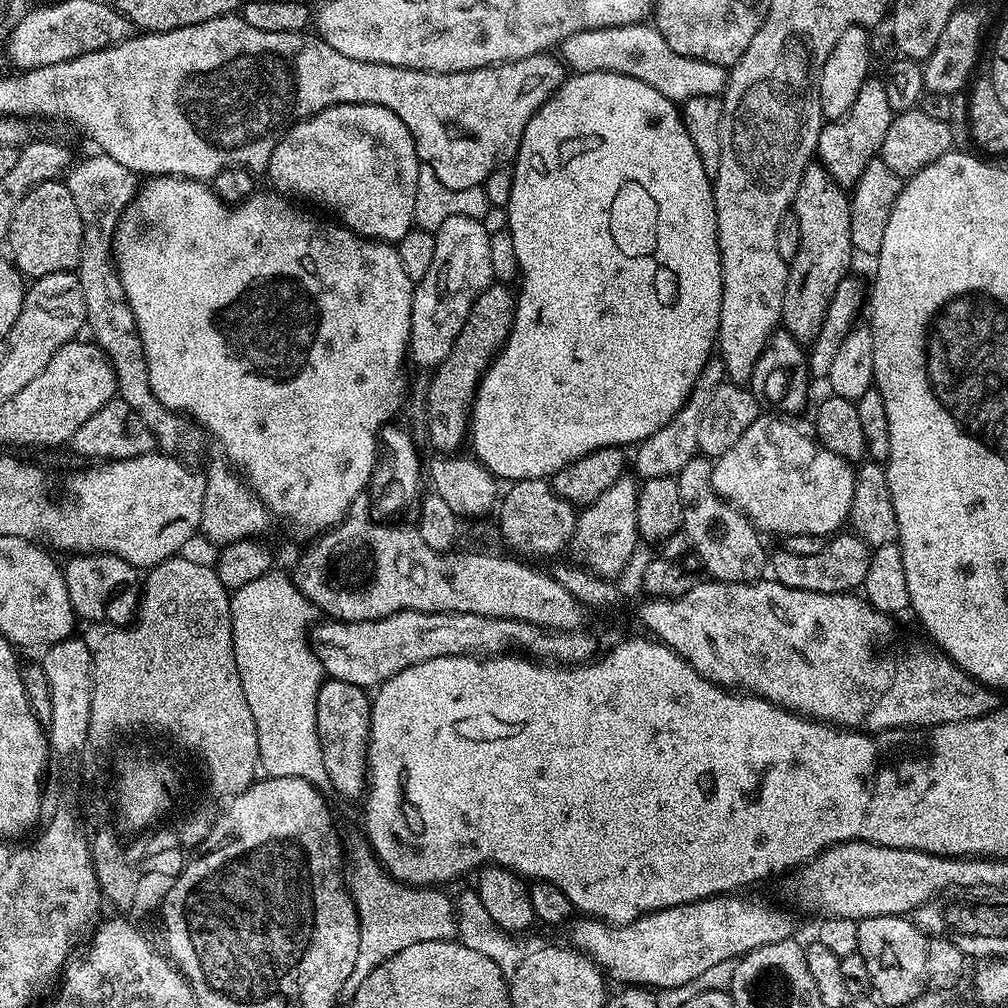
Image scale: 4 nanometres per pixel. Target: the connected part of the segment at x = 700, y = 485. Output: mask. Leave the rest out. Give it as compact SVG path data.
M697 454L690 458L690 462L686 462L686 466L682 466L682 470L675 477L678 486L678 495L682 497L682 518L684 523L682 531L688 537L691 551L696 552L696 556L700 559L699 567L709 573L711 579L721 580L723 584L747 584L755 582L765 575L766 565L769 563L769 553L764 553L764 544L761 533L758 531L752 521L746 519L734 505L729 504L727 500L723 500L714 490L712 485L712 466L713 461L703 454Z

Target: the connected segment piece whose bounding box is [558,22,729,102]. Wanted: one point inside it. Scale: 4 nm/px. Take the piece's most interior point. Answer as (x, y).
(638, 50)

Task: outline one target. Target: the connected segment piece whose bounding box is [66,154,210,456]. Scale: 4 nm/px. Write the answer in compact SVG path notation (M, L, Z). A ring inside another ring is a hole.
M103 154L95 155L89 160L77 159L66 173L66 183L70 195L74 198L74 206L78 206L78 214L82 214L82 250L80 251L78 275L82 286L82 298L86 302L87 331L92 331L91 339L102 349L108 356L108 361L112 363L119 399L124 400L126 406L130 406L130 410L134 410L134 414L138 414L138 418L142 418L142 422L146 422L146 426L154 434L157 449L166 456L176 456L180 448L179 440L184 440L185 446L192 448L194 455L204 456L208 452L207 444L210 444L208 431L201 428L195 420L181 413L171 412L166 406L162 406L162 402L158 402L158 398L150 390L150 378L148 377L148 367L146 366L140 335L136 333L132 308L128 305L128 300L122 290L120 275L116 272L114 263L116 227L119 226L126 209L136 199L138 191L137 173L126 170L126 166L122 166L122 162L114 162L114 158Z

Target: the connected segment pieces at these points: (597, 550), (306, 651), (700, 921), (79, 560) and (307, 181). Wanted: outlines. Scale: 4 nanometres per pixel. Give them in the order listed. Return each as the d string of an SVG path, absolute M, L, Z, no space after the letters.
M632 474L620 476L606 494L602 494L594 503L587 505L576 517L576 532L570 541L570 552L573 552L575 559L589 572L595 572L600 577L616 578L616 575L627 566L636 552L636 544L641 543L640 531L638 530L638 494L640 484L637 477Z
M273 568L262 578L256 578L253 582L248 582L245 586L235 589L231 593L229 600L231 602L230 614L232 637L234 638L235 661L238 665L239 678L242 680L242 690L245 691L246 702L249 703L250 712L254 716L255 726L258 730L259 765L263 773L267 777L302 777L302 779L310 781L311 784L317 788L321 790L325 789L329 785L328 775L326 774L325 764L322 762L322 750L318 742L317 734L317 696L318 690L324 681L324 671L320 660L311 648L311 643L307 638L309 628L316 620L316 618L314 618L314 614L316 615L315 605L311 604L311 602L301 594L300 589L297 588L291 575L289 573L287 575L284 571L279 570L279 568Z
M743 895L711 896L708 900L699 900L693 904L663 908L660 912L642 914L629 924L606 924L602 920L580 918L580 921L577 919L571 925L570 944L589 956L611 979L613 976L614 979L621 980L621 985L643 986L649 990L682 986L686 982L694 982L698 974L710 970L710 966L718 966L718 962L735 961L762 946L793 939L790 913L783 912L772 904L763 904L760 900L743 900L740 896Z
M75 553L62 571L67 594L79 619L92 622L110 622L112 626L129 625L139 609L142 580L132 564L116 555L104 553Z
M335 104L329 108L323 108L321 112L316 112L306 120L297 120L291 128L281 135L278 146L274 146L274 154L270 154L270 162L266 169L266 177L273 184L277 193L288 198L301 196L304 200L317 200L320 204L329 204L337 212L339 223L343 224L351 232L357 232L360 236L365 236L368 240L383 240L385 242L399 242L414 226L414 202L418 194L418 170L422 167L422 161L416 152L416 143L406 130L406 122L394 114L394 110L386 110L386 106L377 104Z

